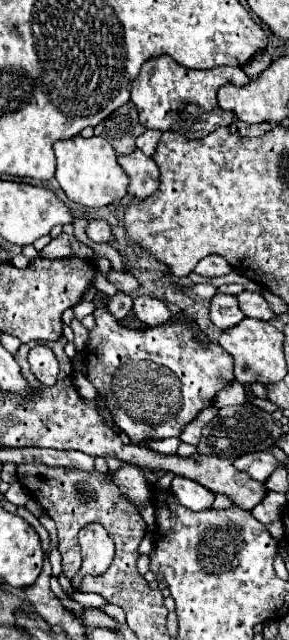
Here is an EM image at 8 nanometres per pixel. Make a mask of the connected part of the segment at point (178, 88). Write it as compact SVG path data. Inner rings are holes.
M157 56L147 60L139 76L131 84L131 102L139 112L139 120L151 130L177 130L189 138L201 138L219 126L229 126L233 122L233 112L219 108L217 90L227 84L247 84L249 78L243 68L237 66L217 66L213 70L189 70L175 64L171 56Z

